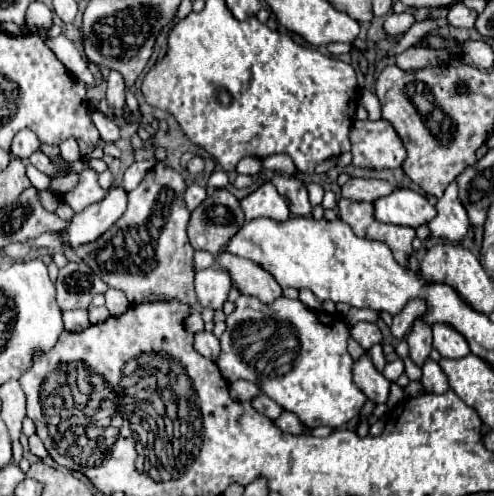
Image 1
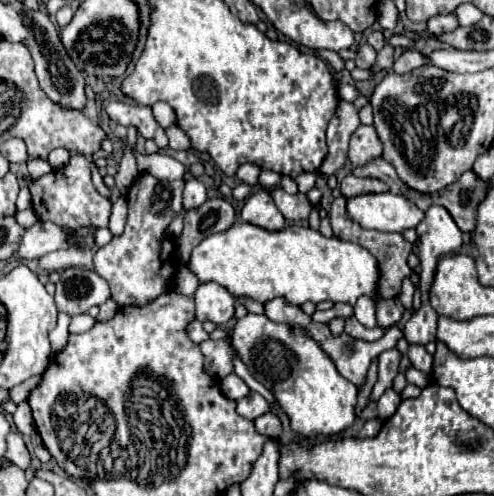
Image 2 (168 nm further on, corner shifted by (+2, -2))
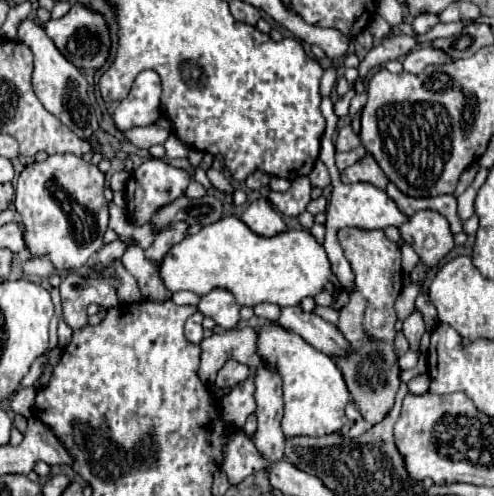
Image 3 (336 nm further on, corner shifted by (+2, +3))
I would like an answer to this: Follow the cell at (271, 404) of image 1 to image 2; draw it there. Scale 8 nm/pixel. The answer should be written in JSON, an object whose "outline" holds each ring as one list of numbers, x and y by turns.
{"outline":[[251,392,249,396,245,396,245,400,237,400,237,412,247,420,255,420,269,412,269,402,261,394]]}

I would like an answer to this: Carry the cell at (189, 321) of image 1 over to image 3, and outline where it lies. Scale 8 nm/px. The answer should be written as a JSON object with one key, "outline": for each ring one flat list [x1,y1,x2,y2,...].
{"outline":[[197,311,195,315,191,315,185,323,185,337,191,341,191,343,199,343,203,339,203,327,201,327,201,321,203,321,203,315]]}

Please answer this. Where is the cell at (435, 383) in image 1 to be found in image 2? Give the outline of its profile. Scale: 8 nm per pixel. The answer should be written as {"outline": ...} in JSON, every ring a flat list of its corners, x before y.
{"outline":[[411,344,409,352,407,352,407,358,411,360,413,368,417,368,417,370,425,372,427,376,431,376,431,362,433,362,433,358,421,344]]}

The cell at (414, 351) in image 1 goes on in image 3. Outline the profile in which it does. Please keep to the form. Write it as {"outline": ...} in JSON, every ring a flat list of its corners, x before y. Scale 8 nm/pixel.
{"outline":[[431,209,417,211,409,223,399,227,401,237,415,249,425,265,425,271,439,265,439,261,455,247,447,219]]}

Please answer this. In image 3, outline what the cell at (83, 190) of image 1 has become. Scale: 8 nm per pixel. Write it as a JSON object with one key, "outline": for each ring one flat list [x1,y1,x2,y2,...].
{"outline":[[73,153,49,155,43,163,27,165,17,181,15,209,21,215,31,255,49,255,59,271,83,267,101,249,107,231,109,211,103,185,105,175,99,167]]}

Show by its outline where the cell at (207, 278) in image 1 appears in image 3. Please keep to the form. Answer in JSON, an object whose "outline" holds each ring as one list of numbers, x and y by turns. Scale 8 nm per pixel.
{"outline":[[213,289,207,295,201,295,197,307,203,315,209,315,223,329,233,329,239,321,239,305,233,293,227,289]]}

